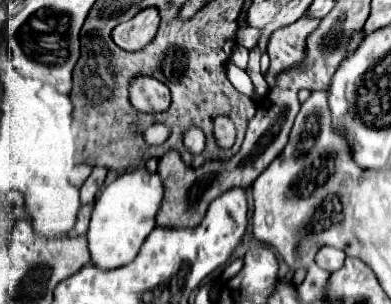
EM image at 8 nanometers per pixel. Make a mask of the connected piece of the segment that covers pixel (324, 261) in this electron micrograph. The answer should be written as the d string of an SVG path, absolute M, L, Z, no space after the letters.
M323 246L321 248L321 256L315 258L315 262L323 270L329 270L329 272L335 272L337 268L341 268L343 266L343 260L345 260L345 252L341 252L337 248L331 248L331 246Z

